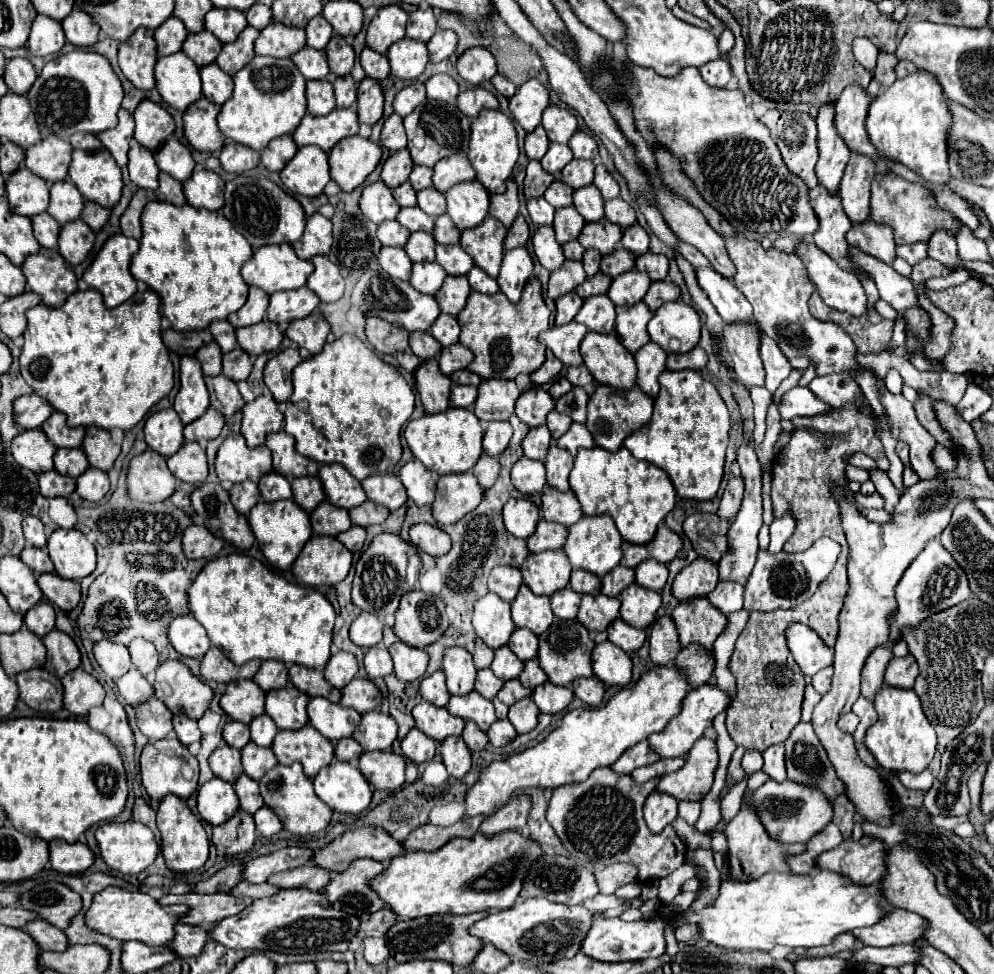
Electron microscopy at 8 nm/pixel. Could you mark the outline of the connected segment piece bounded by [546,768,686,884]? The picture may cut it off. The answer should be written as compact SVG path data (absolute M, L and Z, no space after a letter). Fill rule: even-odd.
M596 768L592 778L560 786L552 792L546 820L568 854L580 864L590 864L594 870L600 870L608 864L628 862L638 868L638 880L642 884L666 878L672 870L686 862L686 846L676 836L672 826L666 826L660 834L652 834L644 824L642 806L656 782L658 778L652 778L638 786L630 776L618 776L610 768Z

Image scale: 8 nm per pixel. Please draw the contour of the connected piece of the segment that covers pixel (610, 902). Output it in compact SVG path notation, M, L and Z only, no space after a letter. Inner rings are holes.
M596 894L592 900L582 902L582 906L586 906L592 912L606 912L606 910L618 908L622 904L624 904L624 900L618 900L616 896L602 896L602 894Z

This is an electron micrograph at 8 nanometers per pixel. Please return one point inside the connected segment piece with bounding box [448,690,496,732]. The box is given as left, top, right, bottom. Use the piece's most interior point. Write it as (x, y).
(473, 707)

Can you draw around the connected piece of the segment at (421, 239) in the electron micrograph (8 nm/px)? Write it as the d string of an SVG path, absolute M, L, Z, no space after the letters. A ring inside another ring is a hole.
M412 232L408 238L408 244L404 248L412 262L424 262L424 260L436 258L436 254L434 254L436 242L434 242L432 234L428 234L428 232Z

